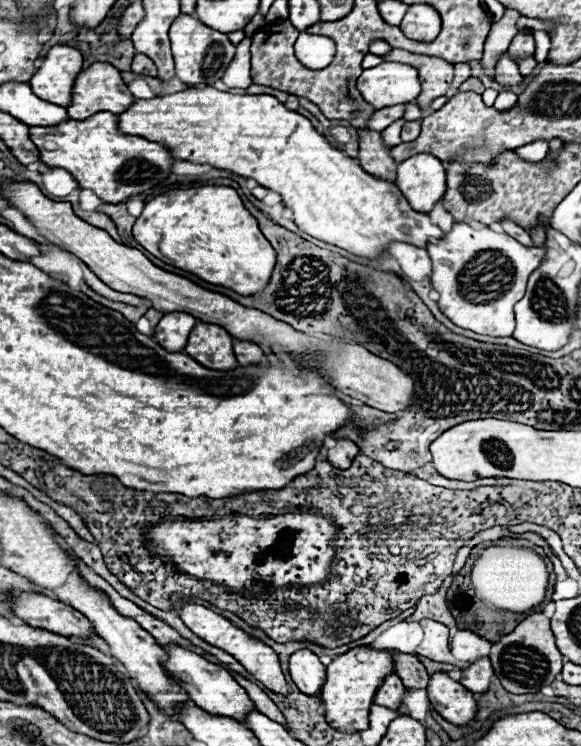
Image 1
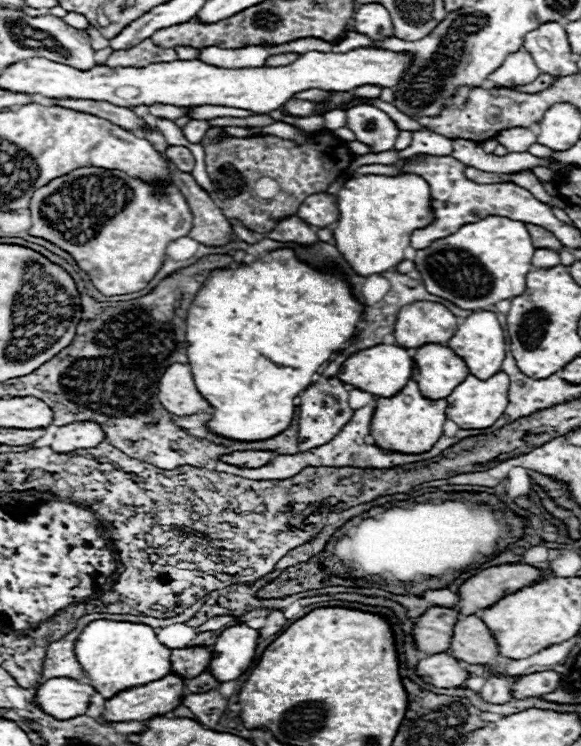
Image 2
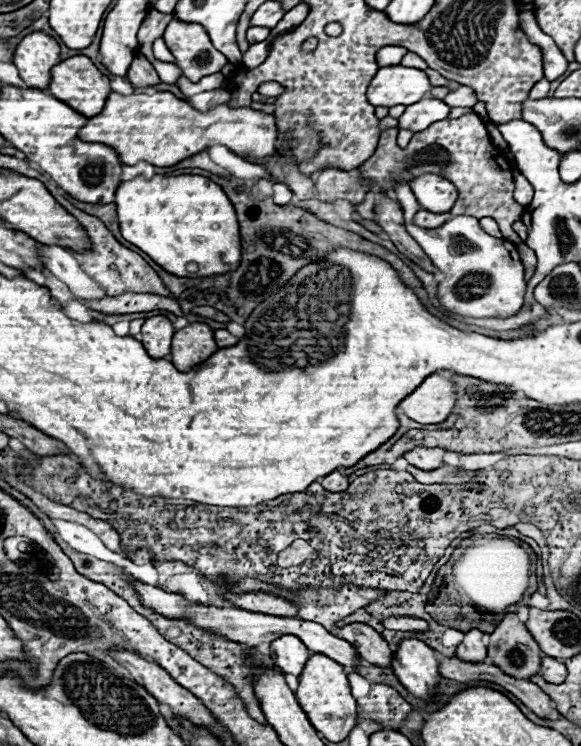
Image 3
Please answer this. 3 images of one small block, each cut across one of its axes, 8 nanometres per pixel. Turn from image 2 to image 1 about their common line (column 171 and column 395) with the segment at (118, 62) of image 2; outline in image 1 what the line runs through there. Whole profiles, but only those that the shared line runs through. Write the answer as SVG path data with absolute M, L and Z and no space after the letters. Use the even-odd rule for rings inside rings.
M390 50L382 60L390 62L404 62L414 68L418 68L418 78L422 84L422 92L416 98L422 110L430 110L430 100L436 100L440 96L446 95L446 92L452 84L454 78L454 66L442 58L434 56L422 56L422 54L412 54L406 50Z

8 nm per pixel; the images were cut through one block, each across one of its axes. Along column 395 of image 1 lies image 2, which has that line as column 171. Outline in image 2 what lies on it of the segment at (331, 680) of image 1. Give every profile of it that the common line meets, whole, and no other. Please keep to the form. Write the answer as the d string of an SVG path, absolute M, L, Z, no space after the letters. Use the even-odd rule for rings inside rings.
M94 620L84 628L76 642L78 662L88 672L90 684L104 698L116 696L116 692L122 692L124 688L136 688L140 684L160 680L160 676L168 676L172 672L170 654L172 652L158 642L156 632L150 626L132 622Z

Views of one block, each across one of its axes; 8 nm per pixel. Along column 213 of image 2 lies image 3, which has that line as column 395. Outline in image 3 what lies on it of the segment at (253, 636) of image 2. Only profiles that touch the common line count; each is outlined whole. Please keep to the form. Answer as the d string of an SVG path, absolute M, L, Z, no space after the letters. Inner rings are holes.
M402 640L394 648L392 670L402 686L416 698L430 700L440 678L436 652L420 640Z

